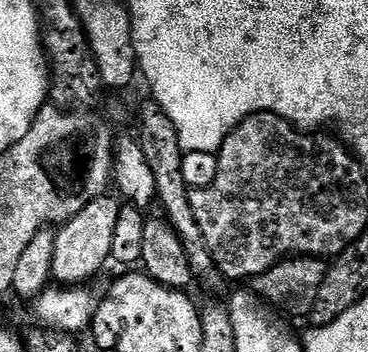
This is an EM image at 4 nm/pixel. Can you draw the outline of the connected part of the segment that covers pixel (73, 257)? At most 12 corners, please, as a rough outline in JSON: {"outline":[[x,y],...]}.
{"outline":[[93,199],[58,226],[52,278],[79,287],[111,261],[121,208]]}

